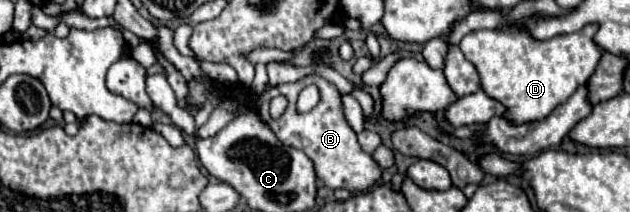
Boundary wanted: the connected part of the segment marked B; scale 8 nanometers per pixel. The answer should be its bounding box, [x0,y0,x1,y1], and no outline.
[187,76,381,192]

